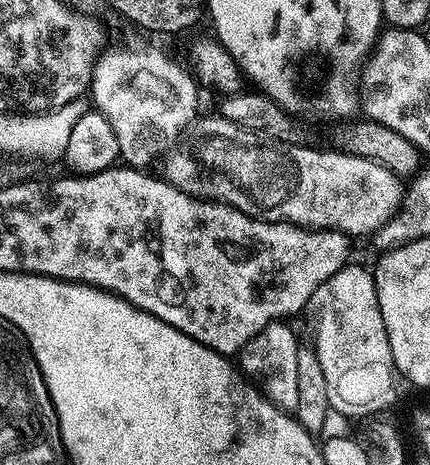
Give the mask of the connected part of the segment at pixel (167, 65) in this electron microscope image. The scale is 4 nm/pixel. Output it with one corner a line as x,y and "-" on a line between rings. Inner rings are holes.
113,49
110,53
102,52
93,69
91,101
96,112
111,123
115,139
119,139
120,160
129,167
149,167
152,161
160,162
178,144
182,134
198,120
197,89
199,85
192,72
176,65
157,49

